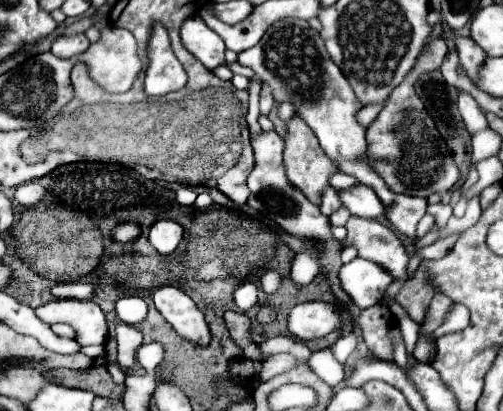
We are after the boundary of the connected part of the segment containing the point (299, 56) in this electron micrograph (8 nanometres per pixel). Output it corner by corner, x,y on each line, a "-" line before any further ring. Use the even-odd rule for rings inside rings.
277,20
275,24
271,24
271,28
259,40
259,44
239,54
239,64
253,68
259,80
271,86
275,100
291,100
295,112
315,132
325,154
339,162
345,174
351,174
365,186
373,188
387,208
385,216
389,224
399,234
415,240
415,228
417,222
425,216
427,198
391,192
383,178
365,162
365,128
357,122
357,112
363,104
359,104
359,98
355,96
347,78
325,52
321,36
315,30
311,30
311,26
305,20

